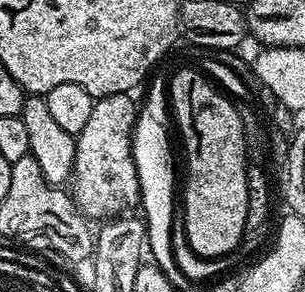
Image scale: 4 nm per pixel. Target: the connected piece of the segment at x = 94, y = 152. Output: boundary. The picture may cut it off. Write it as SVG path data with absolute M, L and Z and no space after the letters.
M131 94L111 95L95 100L86 129L76 136L76 156L70 180L70 194L76 210L89 220L107 221L125 214L127 207L137 206L140 198L132 156L132 135L136 127L138 106Z

